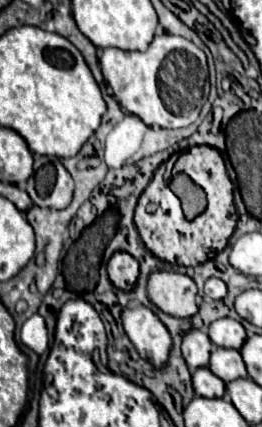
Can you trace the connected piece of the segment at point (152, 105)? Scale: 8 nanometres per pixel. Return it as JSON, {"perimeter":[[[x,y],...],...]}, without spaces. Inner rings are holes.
{"perimeter":[[[163,32],[155,36],[145,52],[127,52],[121,48],[105,48],[101,52],[101,72],[107,84],[113,88],[113,96],[121,108],[139,116],[147,126],[183,128],[199,118],[199,112],[209,92],[207,56],[191,40]],[[161,80],[165,82],[165,108],[161,100]]]}

